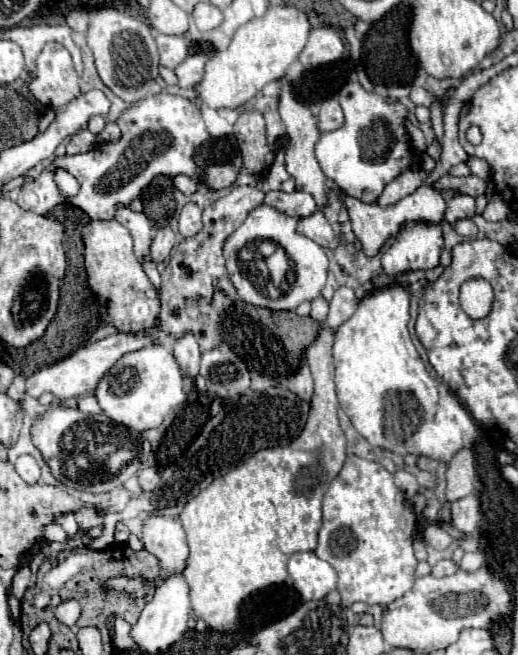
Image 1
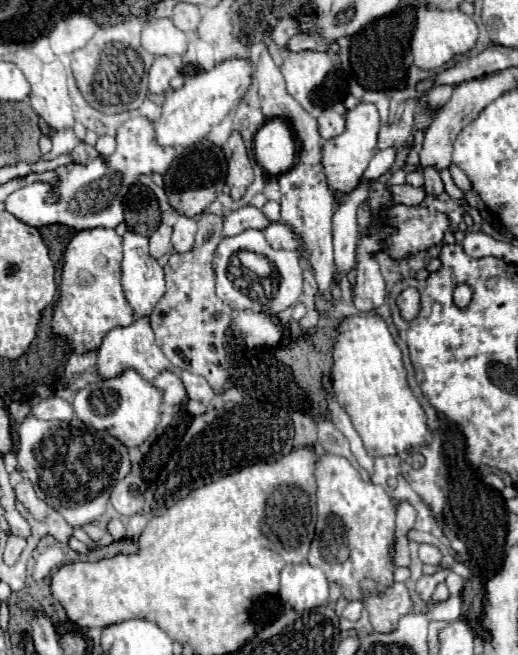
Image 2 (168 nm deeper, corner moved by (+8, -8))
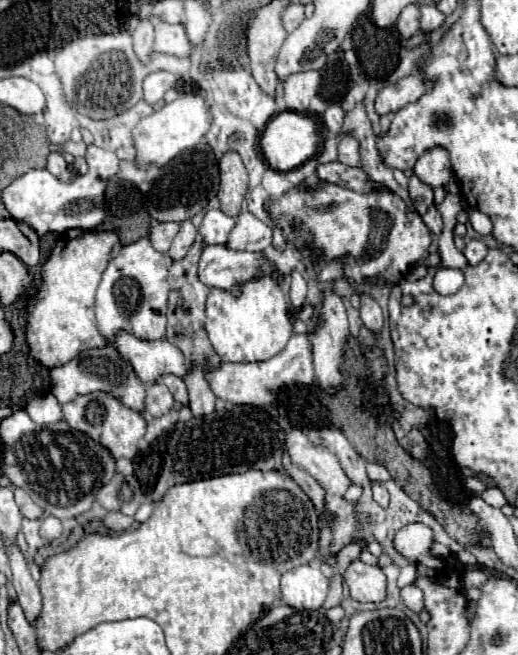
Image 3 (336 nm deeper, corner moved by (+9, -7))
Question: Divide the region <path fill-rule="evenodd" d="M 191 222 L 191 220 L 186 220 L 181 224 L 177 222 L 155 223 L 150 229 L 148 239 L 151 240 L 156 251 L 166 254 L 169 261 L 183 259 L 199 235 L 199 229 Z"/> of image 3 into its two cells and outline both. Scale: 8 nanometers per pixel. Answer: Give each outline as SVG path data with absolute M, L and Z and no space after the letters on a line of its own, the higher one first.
M186 220L180 224L179 232L173 238L171 247L166 254L169 261L183 259L189 248L194 245L194 241L199 235L199 229L191 222L191 220Z
M177 222L155 223L153 228L150 229L148 239L151 240L153 248L155 248L156 251L167 254L173 242L173 238L175 238L175 235L179 232L179 228L180 224Z

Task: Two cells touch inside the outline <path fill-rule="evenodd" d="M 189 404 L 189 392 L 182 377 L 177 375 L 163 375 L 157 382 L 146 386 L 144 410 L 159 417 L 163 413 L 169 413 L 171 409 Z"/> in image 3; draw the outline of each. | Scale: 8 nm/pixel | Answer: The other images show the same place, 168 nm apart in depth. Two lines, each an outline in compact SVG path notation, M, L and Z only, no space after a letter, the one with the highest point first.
M172 374L163 375L157 379L157 383L163 383L163 385L169 388L175 402L180 407L189 404L189 392L182 377L177 377L177 375Z
M155 382L146 386L144 410L147 411L149 415L159 417L159 415L163 415L163 413L169 413L174 407L177 407L177 403L166 385Z

